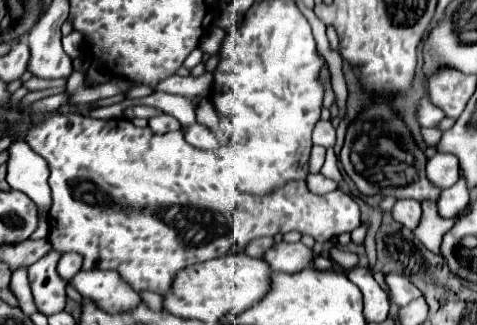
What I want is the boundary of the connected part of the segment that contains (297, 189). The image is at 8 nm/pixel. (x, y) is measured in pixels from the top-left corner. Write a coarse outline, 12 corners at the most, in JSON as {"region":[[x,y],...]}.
{"region":[[52,114],[48,240],[164,294],[178,270],[360,226],[342,190],[240,192],[180,130]]}

